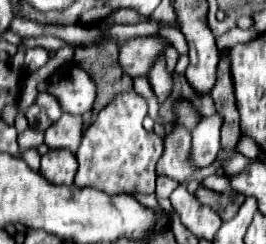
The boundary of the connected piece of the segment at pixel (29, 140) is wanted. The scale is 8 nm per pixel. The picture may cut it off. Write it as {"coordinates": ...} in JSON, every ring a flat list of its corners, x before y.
{"coordinates":[[28,127,24,133,18,135,18,145,20,145,20,153,24,149,30,149,30,147,38,147,44,143,44,131,38,131,36,127]]}

